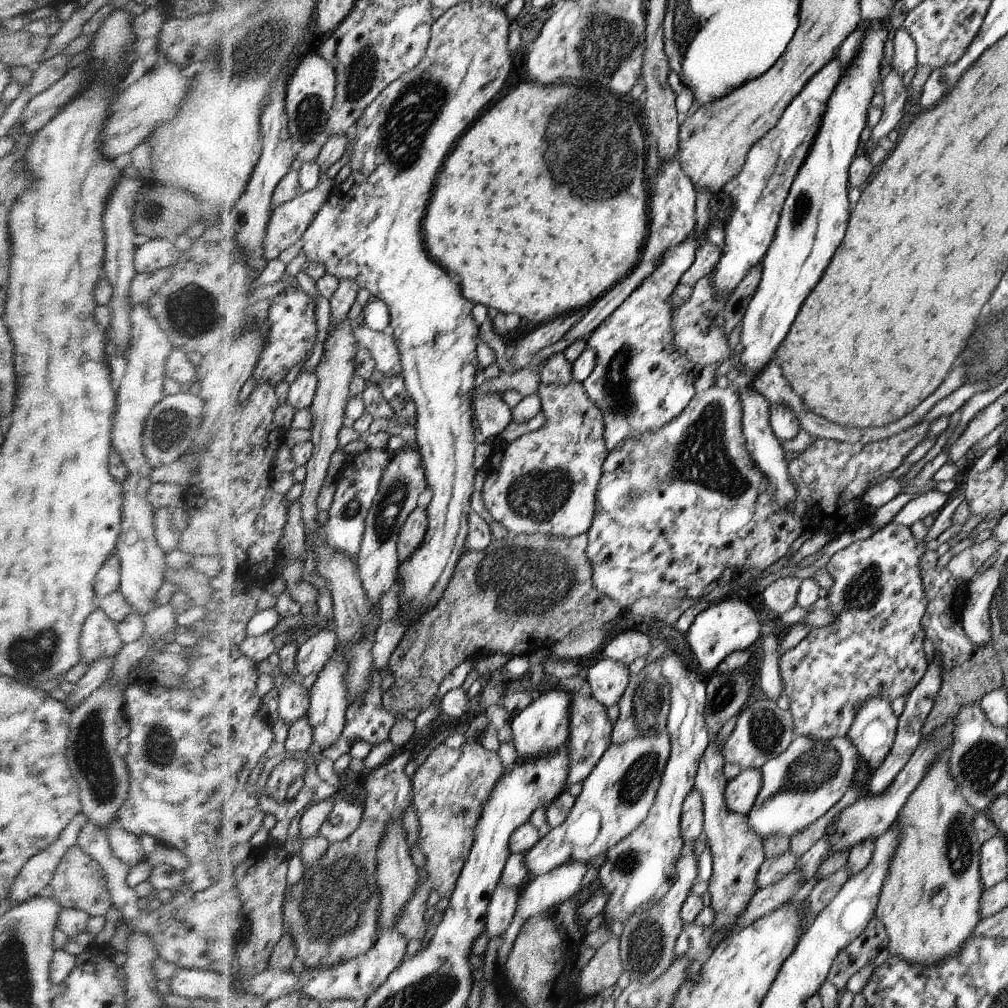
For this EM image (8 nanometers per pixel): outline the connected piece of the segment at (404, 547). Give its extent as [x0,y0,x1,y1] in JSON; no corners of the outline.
[399,507,430,562]

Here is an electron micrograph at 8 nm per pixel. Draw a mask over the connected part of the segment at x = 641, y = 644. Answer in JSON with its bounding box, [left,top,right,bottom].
[603,629,651,665]

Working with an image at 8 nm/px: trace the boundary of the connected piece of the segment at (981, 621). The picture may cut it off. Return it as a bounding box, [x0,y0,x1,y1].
[961,567,1000,647]

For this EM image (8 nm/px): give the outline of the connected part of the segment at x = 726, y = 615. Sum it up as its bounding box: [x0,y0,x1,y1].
[686,597,760,673]

